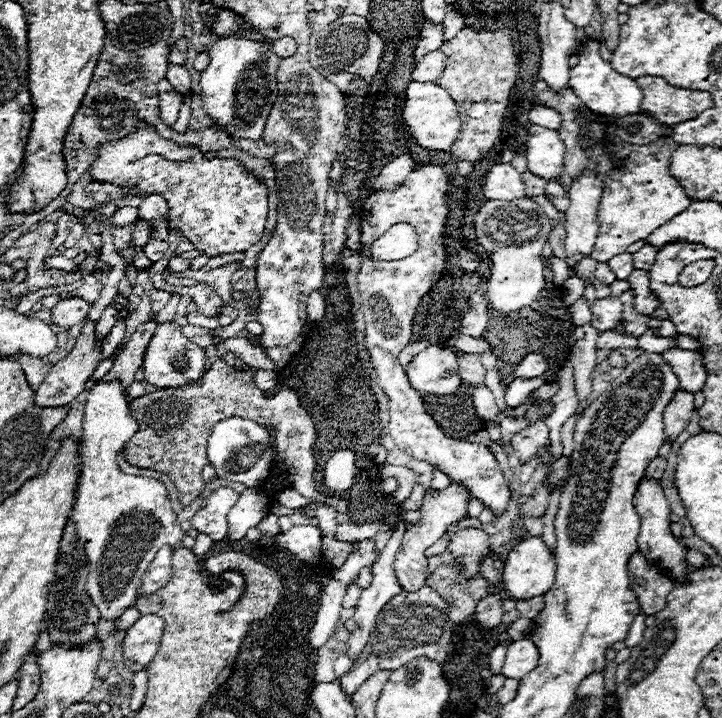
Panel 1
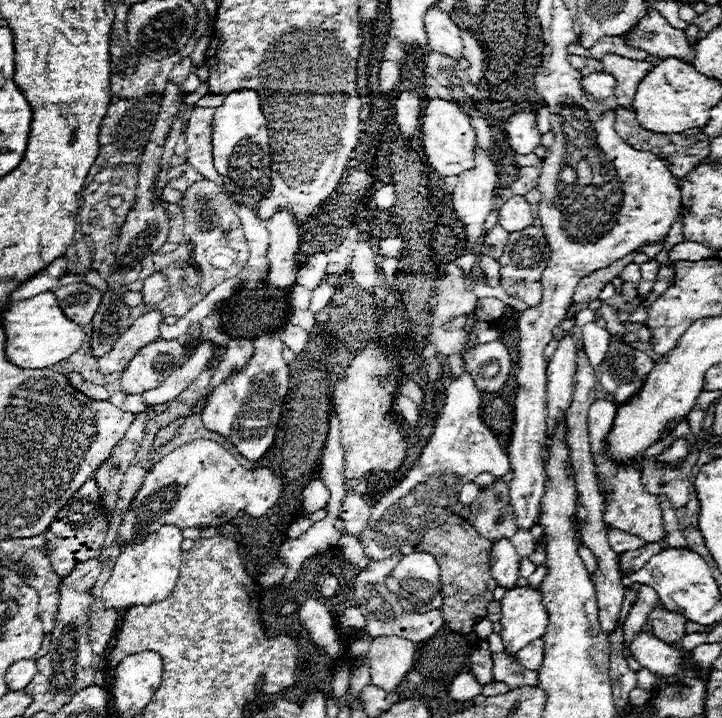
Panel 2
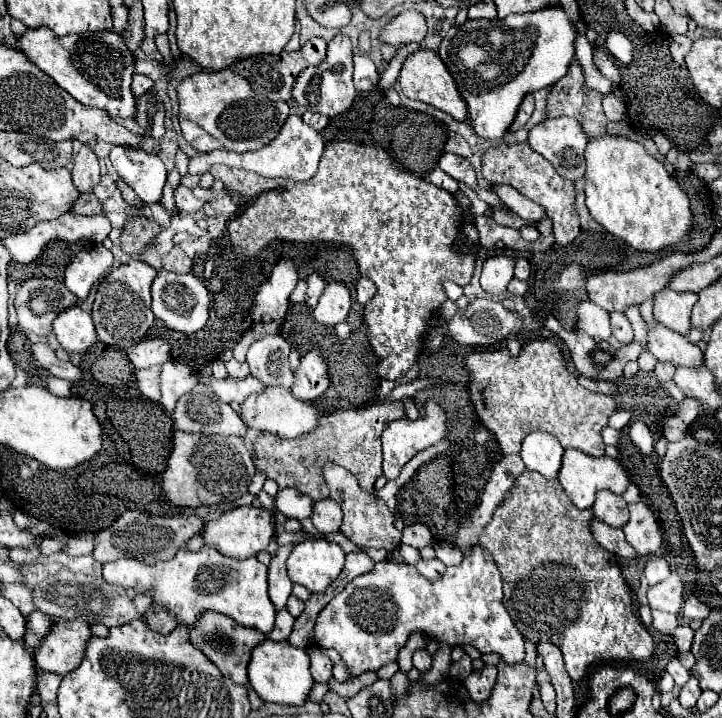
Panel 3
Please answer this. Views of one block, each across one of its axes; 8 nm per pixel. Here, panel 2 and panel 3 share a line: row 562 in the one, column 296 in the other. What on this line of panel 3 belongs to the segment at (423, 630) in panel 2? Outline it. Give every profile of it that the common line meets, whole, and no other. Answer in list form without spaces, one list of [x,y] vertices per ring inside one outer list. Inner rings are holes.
[[[316,350],[302,356],[300,366],[294,370],[294,386],[292,392],[300,400],[316,400],[328,388],[328,368],[324,358],[316,354]]]

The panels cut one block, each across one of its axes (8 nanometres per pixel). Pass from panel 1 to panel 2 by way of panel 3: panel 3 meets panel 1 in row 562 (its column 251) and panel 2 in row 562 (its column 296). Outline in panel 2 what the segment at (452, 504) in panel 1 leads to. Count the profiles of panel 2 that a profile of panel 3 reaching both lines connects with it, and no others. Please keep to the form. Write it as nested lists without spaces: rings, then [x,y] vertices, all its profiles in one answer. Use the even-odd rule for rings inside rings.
[[[406,554],[388,576],[386,586],[400,598],[404,610],[416,610],[418,614],[442,610],[444,596],[440,590],[440,568],[432,554]]]

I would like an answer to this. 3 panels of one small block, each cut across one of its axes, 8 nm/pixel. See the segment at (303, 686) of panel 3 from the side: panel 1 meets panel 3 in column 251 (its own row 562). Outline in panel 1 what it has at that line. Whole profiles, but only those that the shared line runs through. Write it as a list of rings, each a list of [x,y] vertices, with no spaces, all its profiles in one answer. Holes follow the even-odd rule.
[[[644,478],[644,482],[640,482],[640,486],[634,494],[632,504],[636,506],[636,512],[640,514],[638,548],[646,554],[648,560],[658,560],[666,570],[670,570],[670,574],[676,580],[684,580],[684,576],[688,572],[688,564],[684,560],[684,544],[680,544],[670,532],[670,506],[668,506],[668,500],[662,492],[660,482],[654,478]]]

